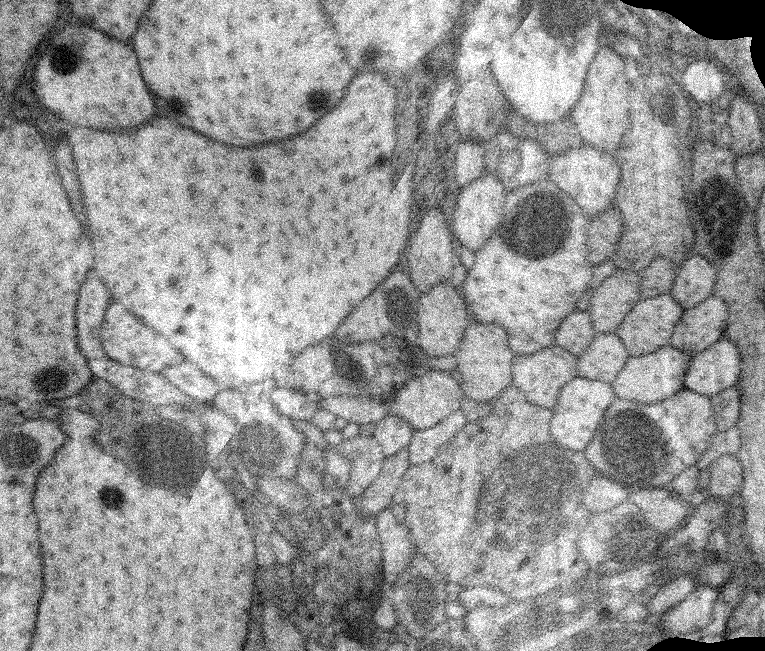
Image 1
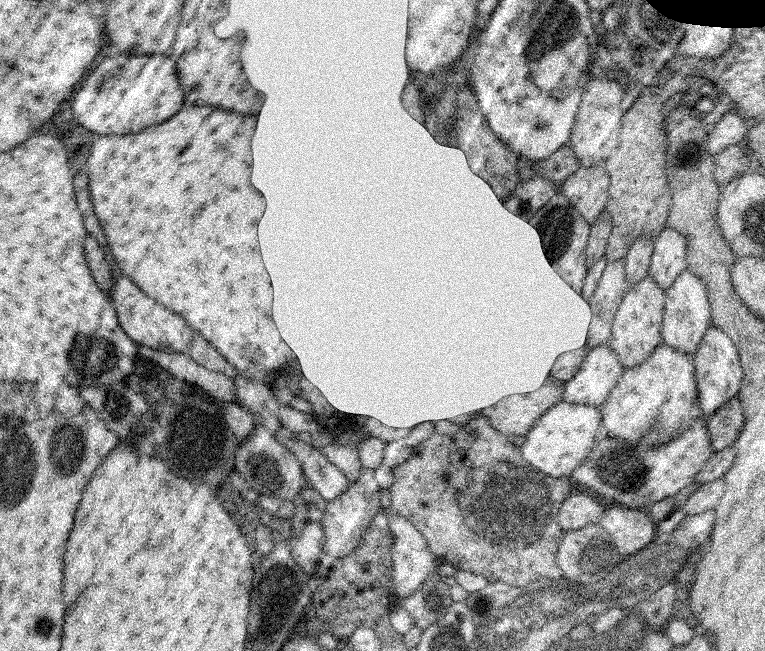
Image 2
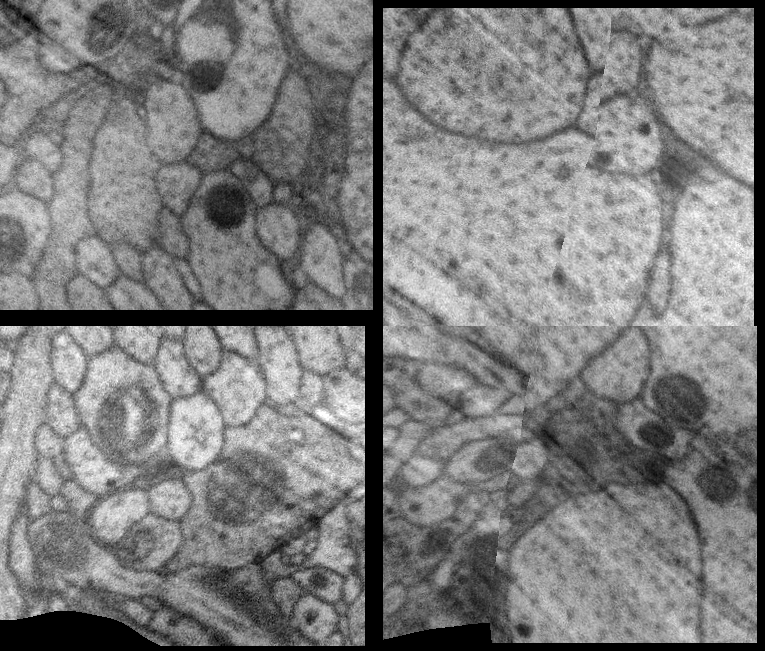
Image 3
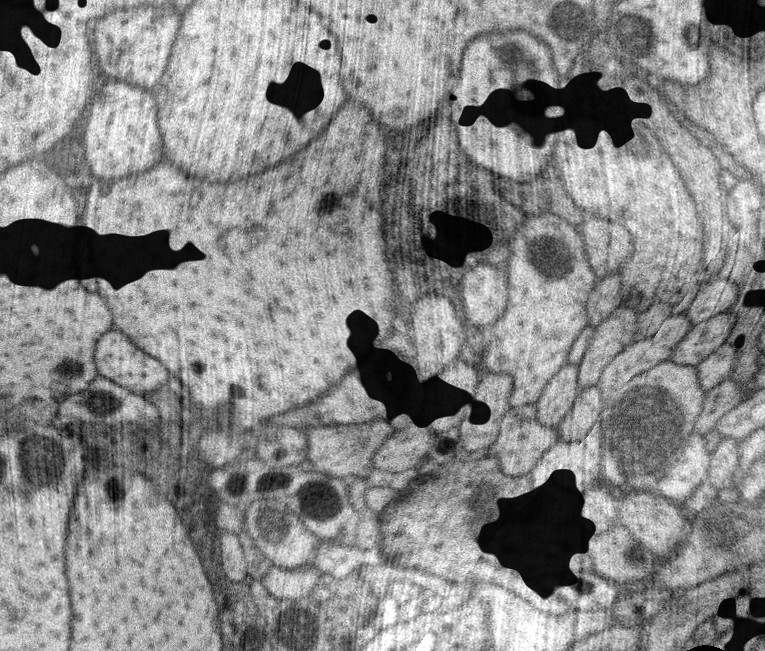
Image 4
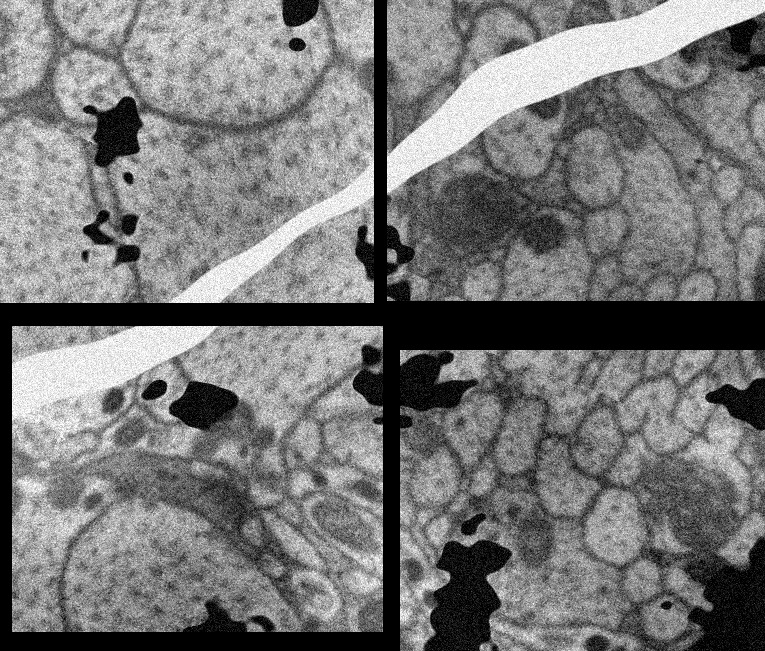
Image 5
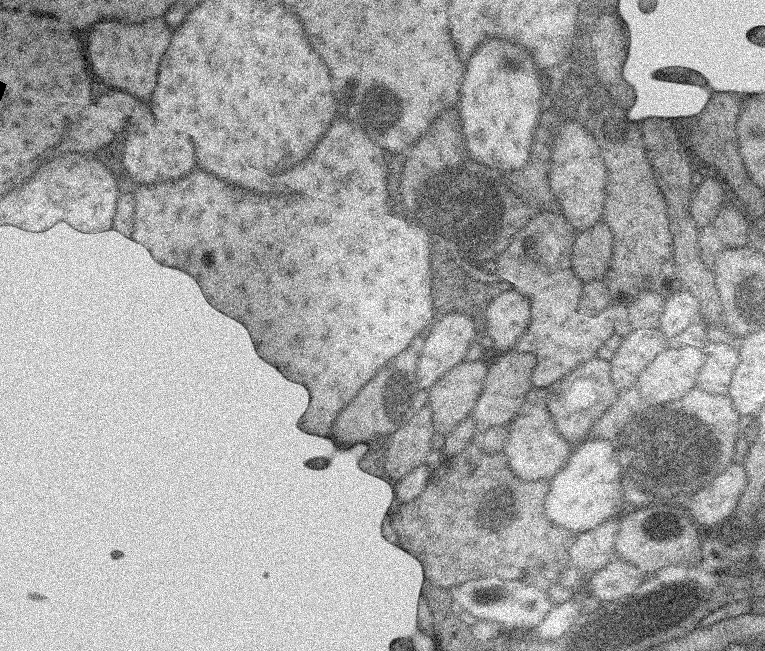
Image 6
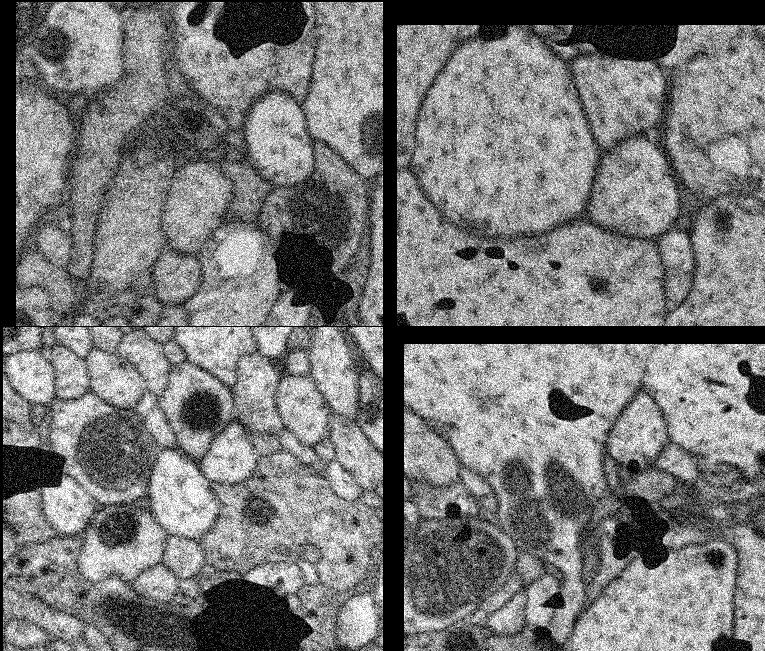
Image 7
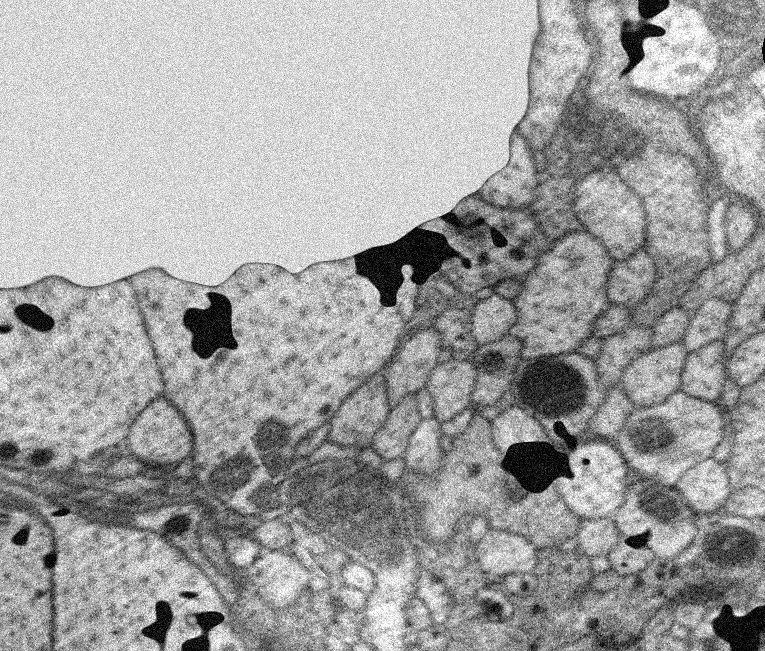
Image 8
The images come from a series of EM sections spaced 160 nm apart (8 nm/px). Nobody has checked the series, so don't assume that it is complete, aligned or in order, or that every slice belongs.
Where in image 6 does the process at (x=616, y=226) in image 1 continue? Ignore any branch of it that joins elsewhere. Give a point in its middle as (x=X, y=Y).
(x=595, y=299)

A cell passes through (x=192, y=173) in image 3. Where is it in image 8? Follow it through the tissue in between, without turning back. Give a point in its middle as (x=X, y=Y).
(x=631, y=279)

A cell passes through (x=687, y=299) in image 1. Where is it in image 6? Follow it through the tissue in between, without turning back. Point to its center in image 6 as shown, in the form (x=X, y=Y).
(x=682, y=309)

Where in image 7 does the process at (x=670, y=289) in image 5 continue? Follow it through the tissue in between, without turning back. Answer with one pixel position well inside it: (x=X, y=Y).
(x=105, y=336)

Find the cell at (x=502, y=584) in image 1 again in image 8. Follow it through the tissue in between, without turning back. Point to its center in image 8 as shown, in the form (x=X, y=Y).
(x=521, y=497)

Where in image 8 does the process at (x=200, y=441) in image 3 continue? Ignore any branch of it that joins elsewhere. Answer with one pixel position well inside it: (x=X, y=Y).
(x=592, y=485)

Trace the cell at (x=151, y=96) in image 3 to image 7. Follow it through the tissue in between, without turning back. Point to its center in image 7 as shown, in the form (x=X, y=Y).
(x=198, y=199)

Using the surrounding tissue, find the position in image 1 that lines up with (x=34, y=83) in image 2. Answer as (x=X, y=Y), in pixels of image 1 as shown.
(x=1, y=57)

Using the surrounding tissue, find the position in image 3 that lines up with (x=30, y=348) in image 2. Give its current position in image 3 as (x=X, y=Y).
(x=743, y=394)

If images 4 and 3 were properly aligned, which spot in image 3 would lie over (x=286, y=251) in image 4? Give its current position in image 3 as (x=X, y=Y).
(x=427, y=208)

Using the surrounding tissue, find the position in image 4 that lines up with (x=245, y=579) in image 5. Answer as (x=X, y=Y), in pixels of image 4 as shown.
(x=186, y=591)

